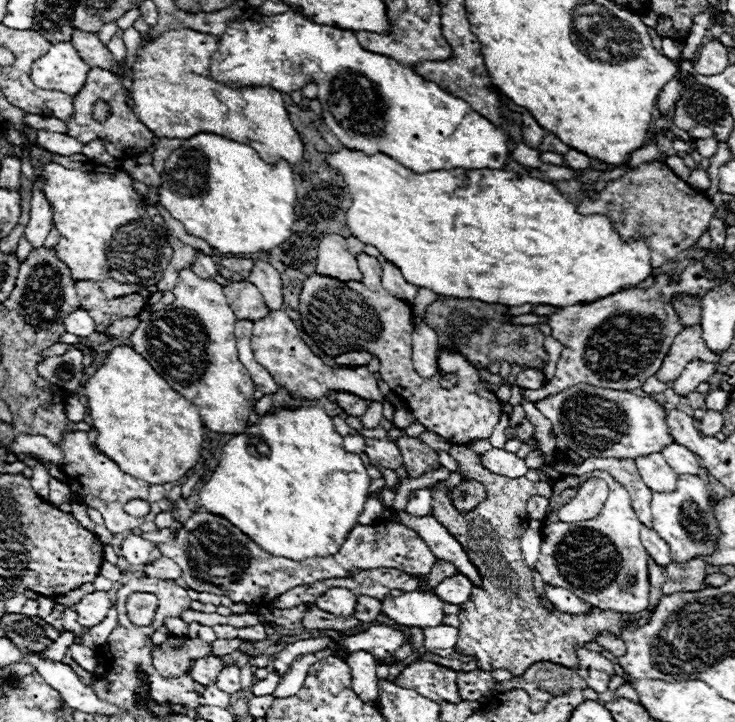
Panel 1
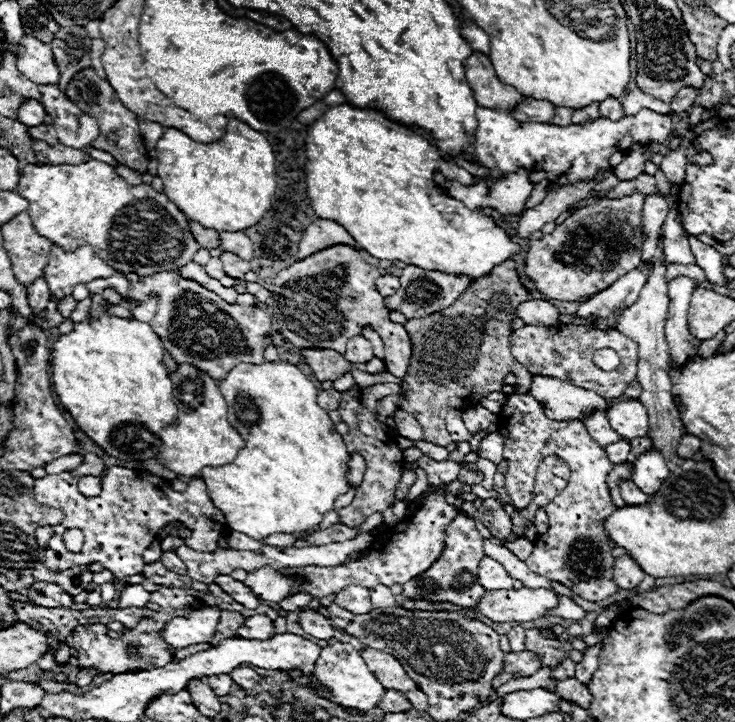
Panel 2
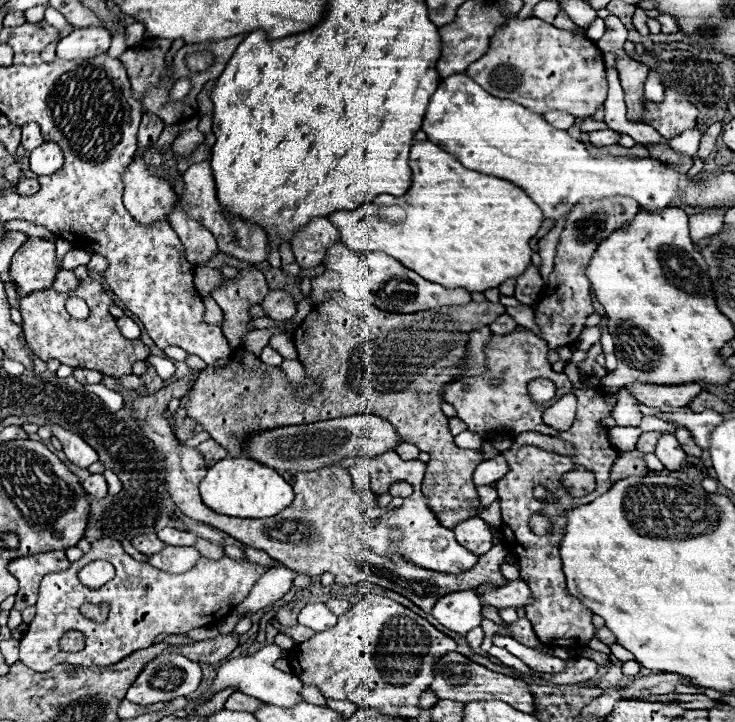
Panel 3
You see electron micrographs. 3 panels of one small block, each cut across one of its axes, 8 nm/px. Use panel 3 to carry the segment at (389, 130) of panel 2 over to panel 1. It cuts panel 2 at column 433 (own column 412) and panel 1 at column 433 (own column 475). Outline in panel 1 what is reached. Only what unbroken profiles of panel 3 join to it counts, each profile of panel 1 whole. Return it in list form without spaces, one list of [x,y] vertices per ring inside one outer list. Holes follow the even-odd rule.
[[[342,148],[340,152],[332,152],[326,156],[326,164],[338,172],[350,192],[352,206],[346,210],[346,224],[354,238],[358,238],[364,244],[376,246],[380,254],[386,256],[396,268],[400,268],[404,280],[410,284],[416,284],[420,288],[428,288],[442,296],[460,296],[460,298],[474,298],[474,300],[488,300],[488,302],[500,302],[506,306],[522,306],[522,304],[550,304],[550,306],[574,306],[574,304],[588,304],[596,302],[600,298],[606,298],[614,292],[618,292],[624,286],[636,286],[644,278],[650,276],[650,250],[646,244],[640,242],[622,242],[618,232],[614,232],[610,220],[602,214],[582,216],[576,212],[576,206],[564,200],[564,196],[548,182],[542,182],[538,178],[522,176],[516,172],[504,172],[504,170],[464,170],[464,168],[452,168],[452,170],[434,170],[426,174],[410,172],[406,166],[396,162],[394,158],[376,152],[372,156],[366,156],[358,150]]]

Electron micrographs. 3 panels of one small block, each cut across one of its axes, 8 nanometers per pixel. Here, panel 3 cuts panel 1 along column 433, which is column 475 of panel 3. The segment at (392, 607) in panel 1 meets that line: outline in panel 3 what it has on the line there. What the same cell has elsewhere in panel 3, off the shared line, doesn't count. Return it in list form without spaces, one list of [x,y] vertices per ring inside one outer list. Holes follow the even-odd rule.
[[[460,590],[460,592],[446,594],[434,604],[432,616],[448,630],[454,630],[462,636],[472,628],[480,626],[484,618],[482,604],[476,590]]]

